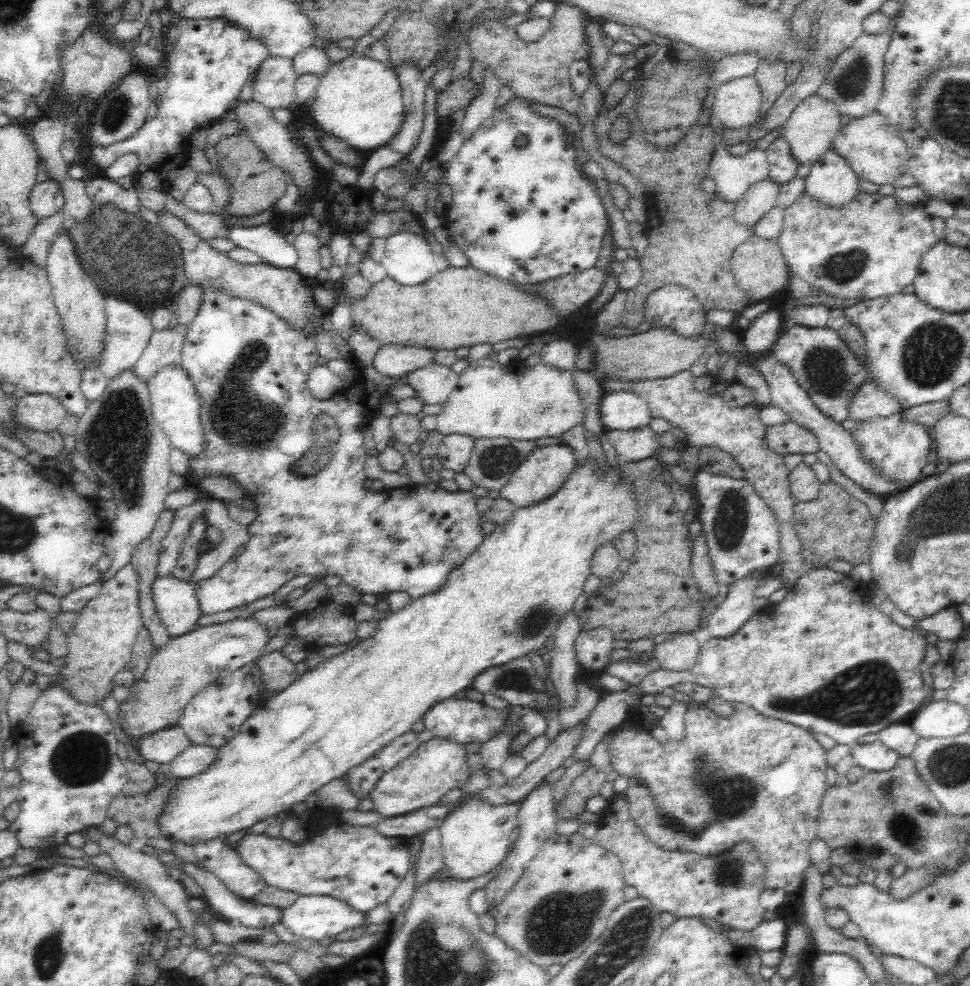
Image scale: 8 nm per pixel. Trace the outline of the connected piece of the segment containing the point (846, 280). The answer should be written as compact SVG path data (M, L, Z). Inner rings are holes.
M805 192L794 204L784 208L784 228L777 239L791 275L806 281L817 292L843 300L871 300L890 297L913 284L922 257L938 242L932 227L933 216L926 212L924 202L908 204L894 195L860 192L842 208L817 204Z

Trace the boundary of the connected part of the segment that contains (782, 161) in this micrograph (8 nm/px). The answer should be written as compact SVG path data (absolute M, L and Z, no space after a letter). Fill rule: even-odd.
M780 136L765 150L770 167L770 179L782 184L795 177L799 162L796 160L788 141Z

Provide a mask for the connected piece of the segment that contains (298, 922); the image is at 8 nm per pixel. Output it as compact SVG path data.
M299 896L286 908L281 909L279 922L293 935L302 939L314 939L319 941L328 936L334 936L349 930L352 927L366 924L362 912L356 912L345 902L332 897L324 896Z

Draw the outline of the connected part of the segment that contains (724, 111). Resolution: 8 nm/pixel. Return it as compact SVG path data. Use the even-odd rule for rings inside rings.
M755 75L729 80L715 91L712 108L724 128L740 128L757 120L762 95Z

